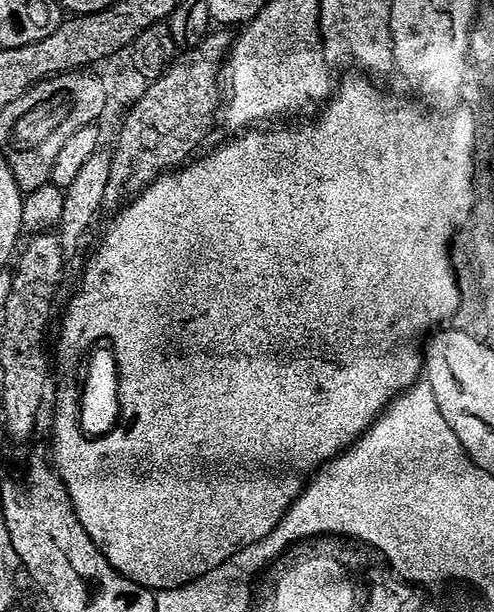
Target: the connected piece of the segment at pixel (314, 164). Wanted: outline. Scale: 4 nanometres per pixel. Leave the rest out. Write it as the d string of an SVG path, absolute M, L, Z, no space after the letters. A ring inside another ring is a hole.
M361 78L343 79L341 87L338 90L336 87L332 91L331 97L324 103L323 109L313 120L314 122L310 126L305 126L302 130L246 129L249 130L246 134L241 134L238 138L227 139L222 146L215 147L210 154L205 154L202 158L197 159L194 157L164 174L158 174L141 193L128 199L120 207L122 210L110 220L109 227L100 235L105 246L101 246L97 258L92 258L89 274L85 274L85 282L81 286L81 294L77 294L77 298L73 298L73 306L69 306L69 315L66 316L65 322L70 326L72 335L83 338L85 336L113 338L114 360L117 362L120 419L113 430L108 431L105 435L86 437L78 429L78 411L73 409L73 389L59 388L57 393L59 396L58 414L51 423L51 430L53 430L51 465L71 496L71 504L75 508L75 516L79 520L79 524L83 524L87 536L103 552L105 559L123 576L127 576L133 582L138 582L141 586L149 587L154 592L170 590L192 582L193 579L203 576L219 564L223 564L235 552L263 540L263 536L272 532L279 524L279 520L289 510L290 504L300 494L303 485L301 474L312 475L330 458L337 457L342 450L352 446L368 430L378 414L384 411L392 399L418 381L423 370L423 339L440 323L440 316L447 308L447 296L453 294L453 278L449 278L449 261L447 260L449 222L453 222L453 217L455 217L455 200L459 197L461 189L465 187L465 162L469 162L469 150L465 150L465 138L461 135L460 129L451 124L443 124L439 120L432 122L431 119L424 118L421 114L412 114L409 110L385 110L384 104L377 102L377 94L373 91L372 84Z

